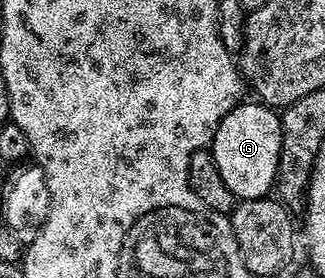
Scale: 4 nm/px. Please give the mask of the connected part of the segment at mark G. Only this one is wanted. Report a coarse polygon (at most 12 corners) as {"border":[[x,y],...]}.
{"border":[[244,100],[209,149],[242,200],[276,189],[280,115]]}

